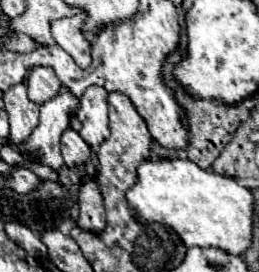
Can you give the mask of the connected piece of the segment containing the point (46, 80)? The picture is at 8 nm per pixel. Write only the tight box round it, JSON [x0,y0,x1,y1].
[26,67,60,105]

